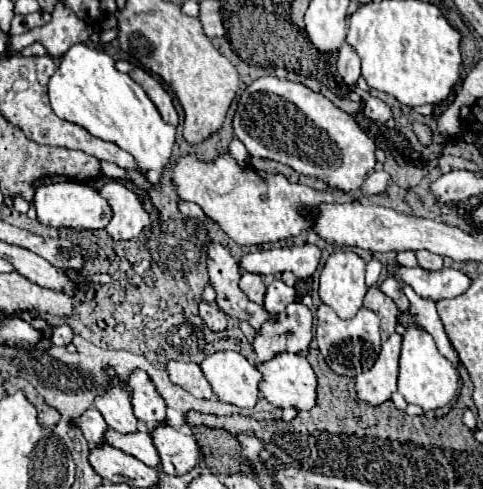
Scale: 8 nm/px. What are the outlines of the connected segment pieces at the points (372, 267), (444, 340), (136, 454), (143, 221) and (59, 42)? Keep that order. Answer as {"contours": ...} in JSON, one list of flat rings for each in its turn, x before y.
{"contours":[[[371,260,367,262,367,270,365,270,365,280,367,280,367,286,375,286,377,280,379,280,379,274,383,270,383,264,379,264,377,260]],[[403,286,403,292,405,292,405,296,407,296,409,304,411,304,411,316,417,322,417,326,421,326,423,330,427,330,433,336,439,352,445,358,449,358,455,366,459,366,459,356,453,350,453,346,451,346,451,342,449,342,449,338,447,338,447,334,443,330,441,318,439,318,437,310,435,310,435,302,429,300,429,298,421,298,409,286]],[[107,428,107,432,103,434,103,440,107,444,111,444,113,448,123,450,125,454,131,454,133,458,141,460,143,464,147,464,151,468,159,466,157,450,153,448,153,440,149,440,149,432,135,430,135,432,129,432,129,434,121,434,113,428]],[[107,182,99,194,109,202,113,218,105,226,107,234,113,240,131,240,139,236,139,232,151,224,149,214,143,210,141,200,135,192,117,182]],[[57,4,51,14,49,24,29,30,21,36,11,36,9,50,11,50,11,54,19,54,25,46,29,46,33,42,41,42,47,48,49,56,61,58,73,44,87,42,91,34,93,32,89,30,89,26,83,20,79,20,63,4]]]}

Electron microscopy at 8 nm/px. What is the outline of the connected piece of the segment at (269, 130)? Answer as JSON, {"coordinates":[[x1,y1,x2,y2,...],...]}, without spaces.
{"coordinates":[[263,76,245,88,241,94,237,114,233,120,235,136,245,144,247,152,253,158,267,158,291,166,297,174,323,180,327,186,341,192,357,192,365,176,375,166,375,142,361,128,351,114,337,108,331,100,321,94,315,94,303,84,289,80]]}

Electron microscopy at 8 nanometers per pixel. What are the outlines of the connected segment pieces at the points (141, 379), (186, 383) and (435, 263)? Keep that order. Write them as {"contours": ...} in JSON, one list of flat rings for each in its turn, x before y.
{"contours":[[[137,368,129,374,127,384,131,390,131,406,133,406,133,412,137,414,137,418,143,420,145,424,149,424,151,430,157,426,163,426,167,420,165,402,163,402,161,394,157,392,149,374,145,370]],[[167,362,165,370,169,374,169,380,181,388,185,388,189,394,197,398,211,398,211,388,205,376,201,376,201,368,193,362]],[[417,250,415,254,417,254,417,262,421,268,429,268,429,270,443,268,443,258,439,254,433,254,429,250]]]}

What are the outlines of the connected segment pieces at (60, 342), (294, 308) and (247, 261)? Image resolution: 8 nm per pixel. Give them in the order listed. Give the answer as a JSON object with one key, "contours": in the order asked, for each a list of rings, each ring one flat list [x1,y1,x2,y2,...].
{"contours":[[[67,324,53,328,51,342,53,342,55,346,67,346,71,340,73,340,73,330,71,330]],[[291,302,279,316,277,322,269,322,265,324,265,328,261,328,261,332,257,332,255,342,253,342,253,350,257,352,257,362,265,362,269,358,273,358,277,352,305,352,309,348,309,342,313,338,313,314,311,310,303,304,303,302]],[[313,244,285,246,273,250,249,252,241,260,241,268,253,274,293,272,297,278,309,278,321,260,321,250]]]}

